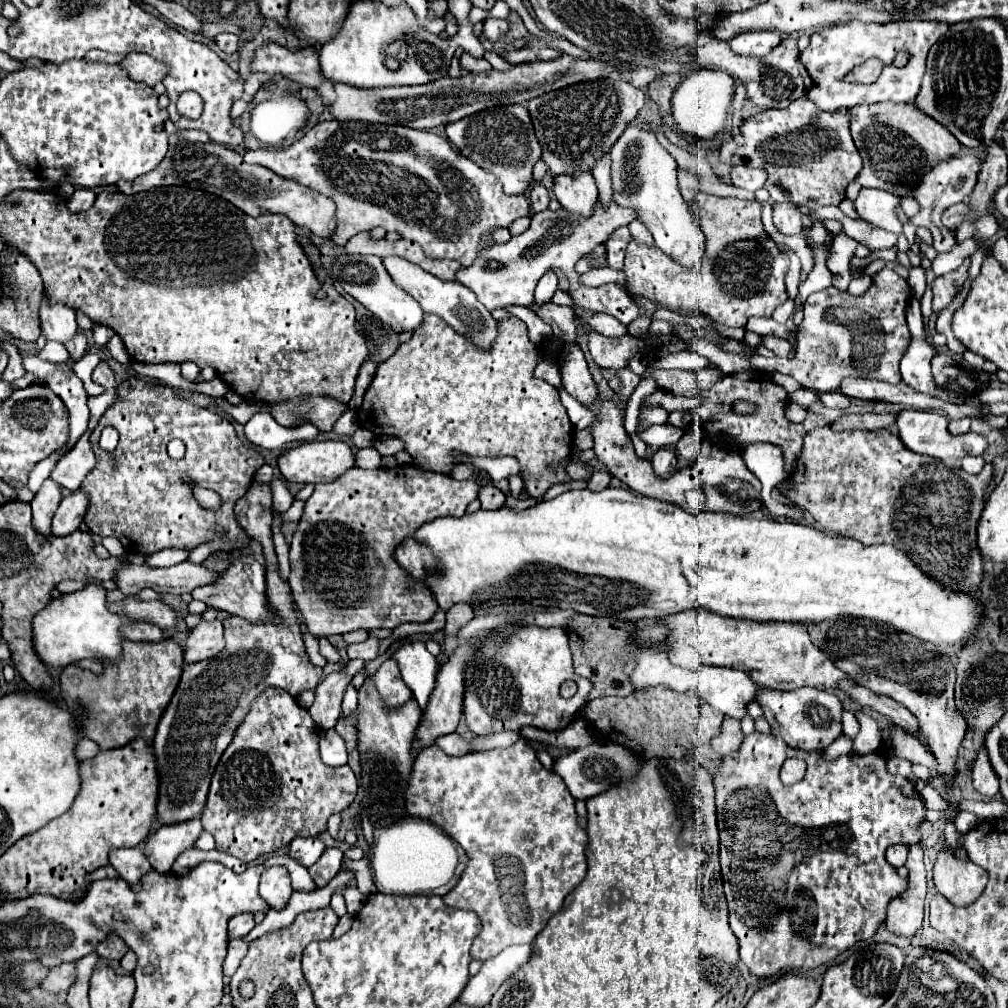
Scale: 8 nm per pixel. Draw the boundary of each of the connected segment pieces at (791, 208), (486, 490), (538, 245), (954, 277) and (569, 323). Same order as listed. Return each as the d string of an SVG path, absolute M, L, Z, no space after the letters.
M775 203L773 205L773 223L783 235L801 233L801 213L793 203Z
M483 485L483 489L479 491L479 501L481 509L501 509L505 503L505 495L497 487Z
M611 203L609 209L599 209L599 205L595 207L595 215L591 217L591 221L583 221L583 217L575 217L575 213L567 213L565 209L559 209L559 211L543 211L543 213L537 213L531 217L531 227L523 233L523 235L517 235L517 237L511 237L509 243L503 243L503 245L493 245L491 249L487 249L487 253L483 253L483 257L477 257L475 263L471 267L463 267L459 273L457 273L457 281L465 287L469 287L477 299L489 309L501 309L501 307L507 307L507 305L523 305L523 307L529 307L533 303L533 293L535 293L535 287L539 283L539 279L549 271L549 269L561 269L568 275L568 280L571 285L571 279L575 281L575 289L579 287L577 279L577 272L575 271L575 265L583 255L587 255L595 245L603 243L609 239L609 235L621 227L621 225L629 225L631 221L635 219L635 215L631 213L631 209L619 209L617 205Z
M951 271L937 277L933 281L933 313L939 315L947 305L951 305L967 279L969 271Z
M547 303L541 305L539 309L533 307L535 313L553 329L553 335L567 341L567 343L579 343L579 335L577 335L577 325L575 325L575 311L573 307L565 307L565 305L555 305L555 303Z

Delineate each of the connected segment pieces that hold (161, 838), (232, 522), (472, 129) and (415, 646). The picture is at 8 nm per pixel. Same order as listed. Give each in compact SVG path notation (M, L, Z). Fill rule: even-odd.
M191 819L177 825L161 825L149 835L143 851L147 853L153 869L157 873L169 873L175 859L195 847L195 841L203 833L203 825L199 819Z
M133 377L123 381L117 391L119 401L101 415L91 435L97 465L81 485L91 495L87 527L99 537L117 537L127 553L141 555L153 555L163 549L191 551L217 541L231 543L237 549L247 547L251 537L237 523L233 507L247 493L253 475L263 465L263 457L243 445L231 421L175 397L167 385L145 383ZM105 427L119 431L119 445L113 453L99 447L99 435ZM171 439L181 439L187 447L185 457L179 461L167 453ZM113 459L117 461L115 471L111 467ZM193 487L219 493L223 499L221 509L201 509L193 497Z
M505 105L479 111L445 127L449 141L459 153L485 171L493 173L505 193L525 193L531 185L533 165L541 159L541 145L535 137L531 115L523 105Z
M407 639L397 649L393 659L399 663L405 685L411 689L415 701L425 711L435 687L437 659L425 649L425 643L419 639Z

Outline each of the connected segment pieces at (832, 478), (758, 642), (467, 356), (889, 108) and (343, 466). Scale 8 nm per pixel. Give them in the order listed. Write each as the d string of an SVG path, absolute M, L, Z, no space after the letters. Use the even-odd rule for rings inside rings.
M829 423L805 435L795 473L791 475L791 487L781 485L781 493L787 501L809 511L819 529L861 541L863 545L889 543L901 549L925 575L937 579L947 589L971 593L983 581L983 555L977 547L977 523L985 507L985 491L991 485L991 477L991 463L985 463L981 473L969 475L935 457L911 453L901 437L891 431L833 433Z
M687 609L683 613L675 613L671 617L661 619L663 625L671 629L671 661L681 667L697 669L703 665L715 665L715 667L729 667L729 669L741 669L748 673L752 680L765 688L781 691L791 691L799 687L817 687L825 691L845 693L839 683L849 679L845 671L841 671L823 651L819 651L807 633L805 625L795 623L779 623L779 621L731 621L731 617L719 617L715 613L707 613L705 609Z
M425 315L425 317L427 317L427 321L423 321L423 329L417 329L417 331L413 333L413 337L411 337L407 343L403 343L387 361L383 361L383 363L377 365L377 373L375 373L375 377L373 377L373 381L371 381L371 385L369 385L369 389L367 389L367 393L365 393L365 397L363 397L363 405L361 405L359 413L357 413L359 425L365 427L365 429L369 429L369 431L373 431L375 435L395 435L395 437L403 439L403 441L405 441L405 451L413 457L415 465L419 465L419 467L423 467L423 469L435 469L435 471L449 473L449 469L455 465L453 459L449 457L451 451L461 451L461 453L471 455L471 457L503 457L503 455L511 455L511 457L515 457L515 459L521 463L521 467L527 471L527 475L525 475L525 489L527 489L527 493L529 493L531 497L543 495L543 493L545 493L551 485L555 485L555 483L569 481L569 477L565 475L565 467L557 467L555 471L549 471L547 465L553 463L553 461L557 461L557 459L565 459L565 457L571 453L571 447L573 447L573 425L571 425L571 421L569 421L569 415L567 415L565 407L563 407L561 401L559 401L557 389L555 389L553 385L549 385L547 381L537 379L537 377L533 375L535 365L537 365L543 357L553 357L553 359L559 357L559 353L551 347L551 343L545 343L543 347L535 347L535 345L529 341L525 323L519 321L517 317L511 317L511 319L505 319L505 321L499 321L499 337L495 339L495 345L491 347L491 351L483 353L483 351L475 349L475 345L473 345L471 341L467 341L467 337L455 333L441 317L437 317L437 315Z
M873 103L873 105L857 105L849 111L851 117L851 135L863 157L863 169L857 181L863 187L879 187L891 189L895 195L905 197L907 187L899 185L899 181L917 169L929 169L941 159L953 157L961 151L959 141L943 129L935 119L923 115L923 111L915 109L907 103Z
M313 441L279 457L283 477L297 483L331 483L351 467L355 467L355 451L343 441Z

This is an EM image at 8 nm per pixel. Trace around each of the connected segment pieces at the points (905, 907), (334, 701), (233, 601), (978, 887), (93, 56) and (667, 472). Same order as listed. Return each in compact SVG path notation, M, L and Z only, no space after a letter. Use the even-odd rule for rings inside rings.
M919 845L909 847L905 867L909 871L907 889L889 903L885 919L885 927L895 935L913 935L924 918L927 872L923 865L923 849Z
M353 659L347 663L345 671L337 671L327 675L317 687L315 687L315 701L309 707L309 713L313 721L322 730L328 730L335 726L341 715L341 701L345 687L353 679L353 675L365 665L361 659Z
M241 557L239 561L231 563L227 571L221 573L221 579L215 585L209 587L199 587L193 591L193 599L199 599L203 603L207 603L209 607L227 611L231 615L243 617L247 621L257 621L257 623L271 623L271 621L279 621L277 613L271 609L269 605L269 597L267 597L267 579L265 579L265 567L261 563L257 563L253 557Z
M951 821L945 823L943 849L933 865L935 887L953 905L971 905L987 885L987 871L969 859L957 859L953 849L961 847L961 833Z
M91 50L86 54L85 59L107 64L118 64L123 60L125 55L125 53L109 53L100 50Z
M659 449L653 459L651 459L651 465L653 465L653 471L659 479L667 479L671 477L675 471L677 471L677 457L671 449Z

